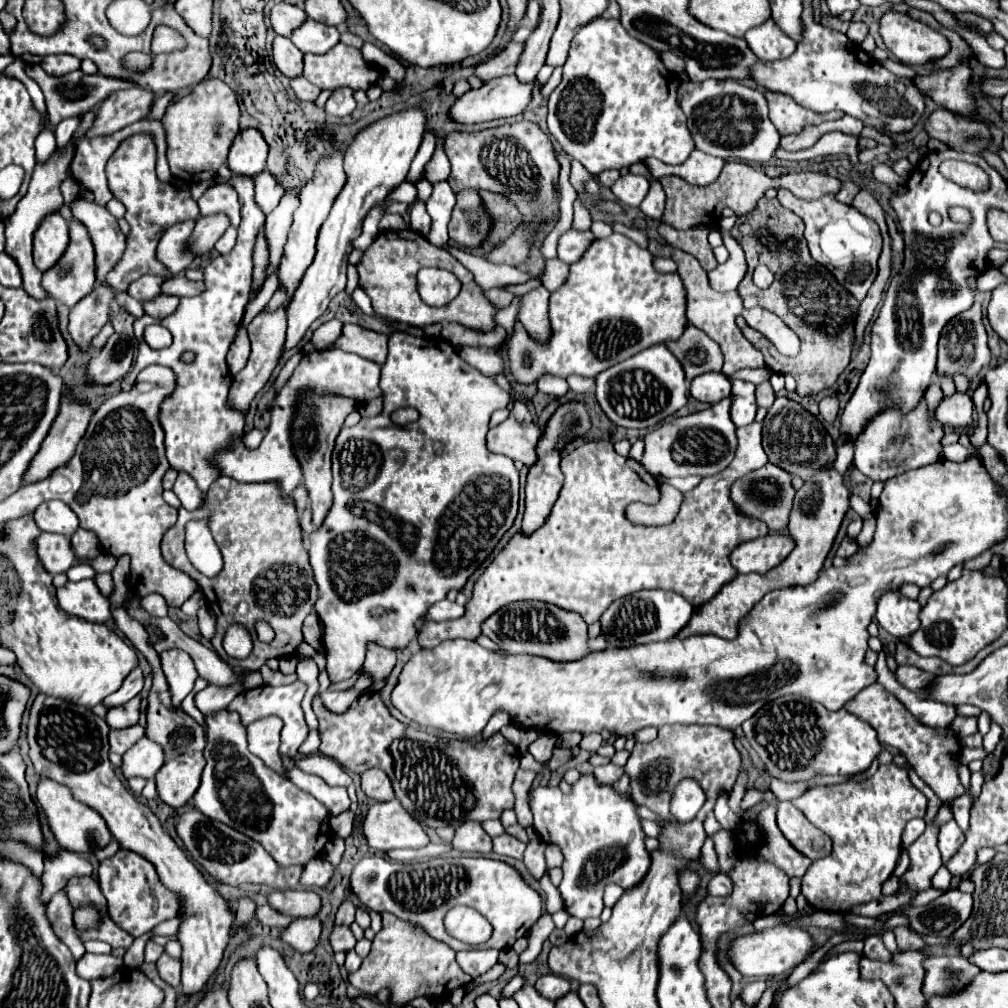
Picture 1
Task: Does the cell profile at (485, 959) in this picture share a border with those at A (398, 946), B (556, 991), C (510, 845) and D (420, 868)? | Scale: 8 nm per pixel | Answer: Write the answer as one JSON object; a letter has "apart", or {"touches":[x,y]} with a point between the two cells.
{"A":{"touches":[461,967]},"B":"apart","C":"apart","D":{"touches":[490,947]}}

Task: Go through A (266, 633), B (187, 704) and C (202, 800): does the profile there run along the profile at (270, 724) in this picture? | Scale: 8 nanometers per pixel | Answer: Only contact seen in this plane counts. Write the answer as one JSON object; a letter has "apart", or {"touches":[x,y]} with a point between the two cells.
{"A":"apart","B":"apart","C":{"touches":[259,757]}}

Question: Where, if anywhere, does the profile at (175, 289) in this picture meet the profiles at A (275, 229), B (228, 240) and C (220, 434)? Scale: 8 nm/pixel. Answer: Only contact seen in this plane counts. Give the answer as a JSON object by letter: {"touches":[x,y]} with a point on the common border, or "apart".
{"A":"apart","B":"apart","C":{"touches":[199,294]}}

